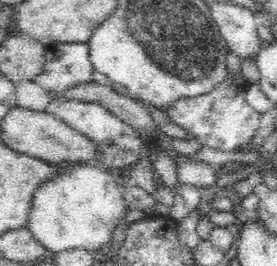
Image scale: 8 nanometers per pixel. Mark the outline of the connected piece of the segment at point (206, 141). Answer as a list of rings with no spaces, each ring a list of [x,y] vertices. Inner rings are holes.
[[[229,74],[223,84],[217,86],[213,92],[179,99],[172,104],[172,109],[168,110],[168,118],[192,134],[201,147],[235,152],[239,146],[247,144],[255,136],[261,118],[246,101],[246,91],[239,91],[235,83]]]

